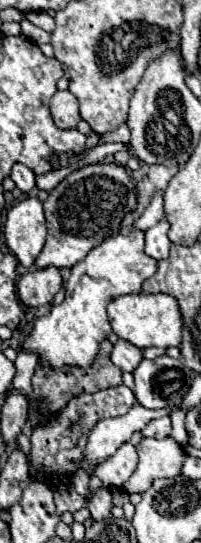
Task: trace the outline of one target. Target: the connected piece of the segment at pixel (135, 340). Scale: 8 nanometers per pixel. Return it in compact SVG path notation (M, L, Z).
M139 292L139 294L117 296L109 302L107 314L109 314L113 332L137 348L149 348L149 346L169 348L169 346L181 344L181 328L183 328L181 312L179 312L177 300L167 294Z

